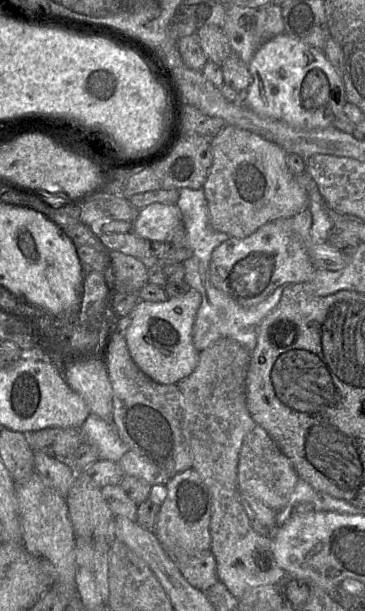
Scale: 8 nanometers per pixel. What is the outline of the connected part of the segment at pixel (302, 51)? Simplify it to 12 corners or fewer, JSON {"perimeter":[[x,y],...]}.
{"perimeter":[[282,33],[248,64],[248,107],[333,126],[343,80],[323,50]]}

